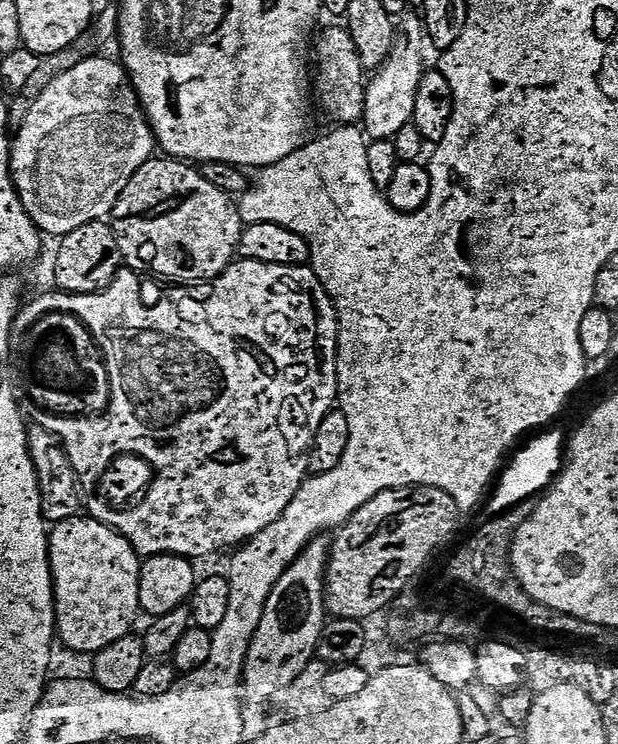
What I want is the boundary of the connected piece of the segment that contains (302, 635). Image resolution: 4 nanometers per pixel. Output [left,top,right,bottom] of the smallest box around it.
[242,538,329,700]

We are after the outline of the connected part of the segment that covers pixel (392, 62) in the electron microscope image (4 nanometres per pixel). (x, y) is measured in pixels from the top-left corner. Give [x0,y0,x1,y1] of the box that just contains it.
[362,23,426,141]

